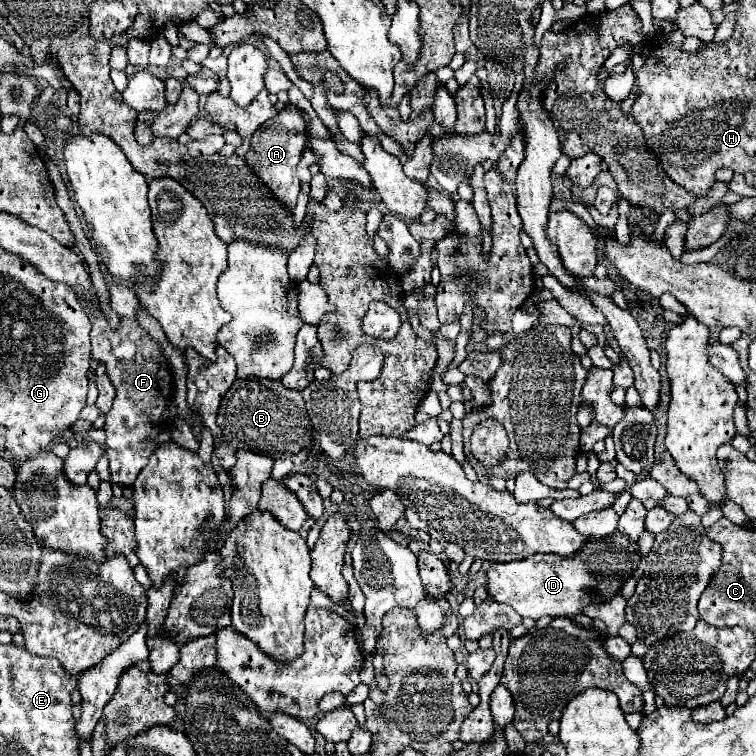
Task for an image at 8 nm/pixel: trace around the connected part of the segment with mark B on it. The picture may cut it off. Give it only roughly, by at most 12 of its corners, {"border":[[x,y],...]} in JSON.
{"border":[[237,378],[217,410],[215,456],[301,466],[315,428],[299,390]]}

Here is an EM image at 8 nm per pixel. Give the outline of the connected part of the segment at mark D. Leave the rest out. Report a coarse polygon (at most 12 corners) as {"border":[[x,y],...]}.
{"border":[[613,532],[569,558],[493,564],[487,590],[521,616],[573,618],[617,596],[639,542]]}

